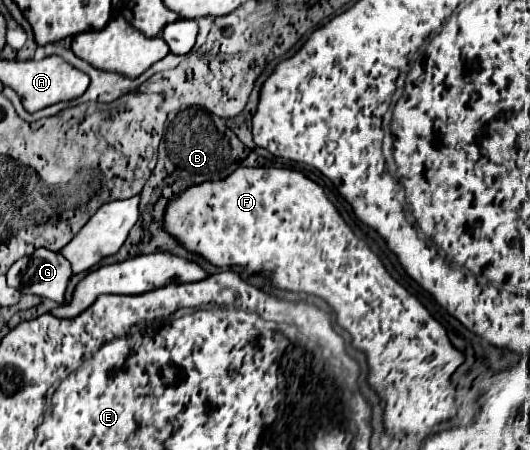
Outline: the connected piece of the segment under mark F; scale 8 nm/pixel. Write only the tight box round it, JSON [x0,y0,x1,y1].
[167,168,463,432]

